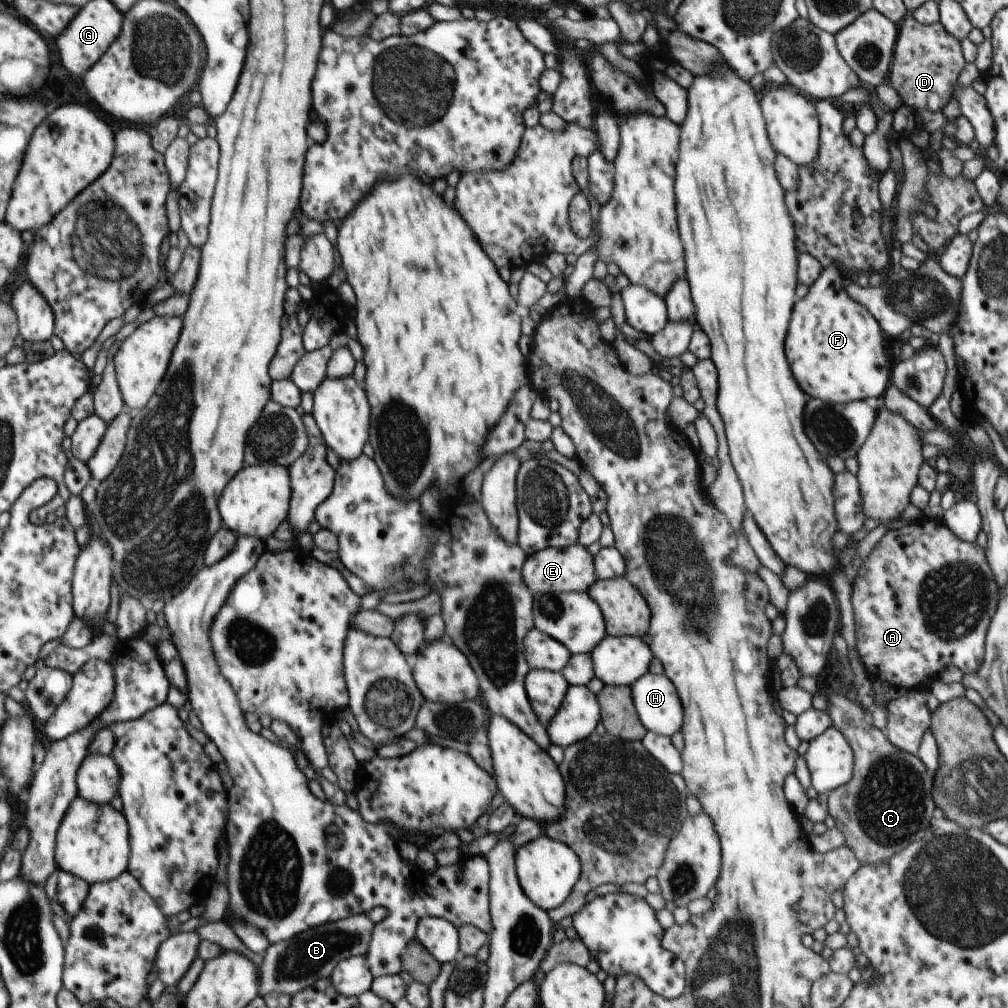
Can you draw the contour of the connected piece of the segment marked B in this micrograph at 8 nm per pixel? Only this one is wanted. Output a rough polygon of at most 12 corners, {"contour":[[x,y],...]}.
{"contour":[[352,915],[268,947],[260,997],[290,994],[365,956],[375,923]]}

